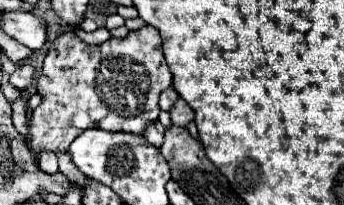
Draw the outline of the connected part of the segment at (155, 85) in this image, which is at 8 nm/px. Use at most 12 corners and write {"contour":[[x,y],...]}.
{"contour":[[150,25],[50,45],[26,145],[84,129],[142,135],[172,87]]}

